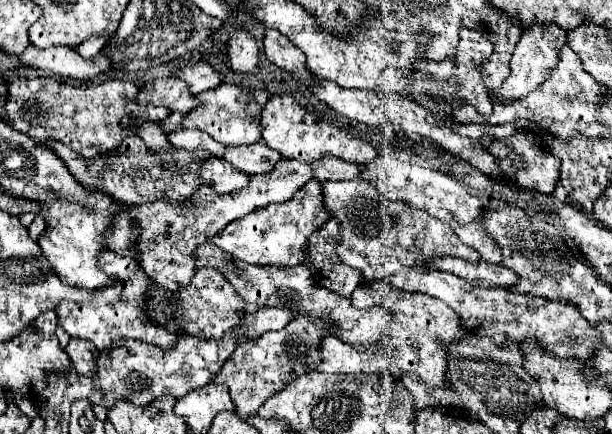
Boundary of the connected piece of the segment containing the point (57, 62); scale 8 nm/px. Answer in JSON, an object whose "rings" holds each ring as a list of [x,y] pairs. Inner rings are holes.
{"rings":[[[27,45],[27,49],[17,55],[19,63],[31,69],[49,71],[59,77],[71,77],[71,79],[89,79],[103,71],[109,71],[109,61],[101,55],[93,59],[83,59],[73,49],[67,47],[51,47],[51,49],[39,49],[35,45]]]}

